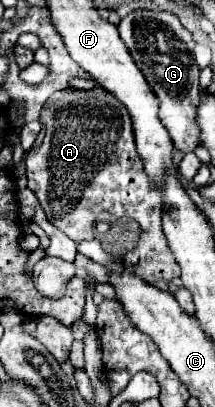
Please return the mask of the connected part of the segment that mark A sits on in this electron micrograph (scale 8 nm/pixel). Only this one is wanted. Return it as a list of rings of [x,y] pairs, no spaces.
[[[103,87],[93,89],[63,89],[61,97],[57,101],[51,101],[41,111],[41,135],[37,135],[35,147],[29,151],[25,159],[27,167],[27,179],[29,189],[37,195],[41,201],[41,207],[45,209],[49,221],[61,229],[67,237],[77,241],[91,241],[95,237],[95,223],[101,213],[111,213],[115,217],[129,215],[141,225],[141,239],[137,247],[123,257],[125,265],[135,265],[137,273],[145,281],[171,281],[179,277],[179,265],[169,251],[167,239],[161,231],[161,211],[163,211],[163,199],[159,193],[151,189],[151,181],[143,169],[143,163],[137,157],[137,149],[133,143],[133,129],[131,129],[131,117],[127,115],[127,109]]]

